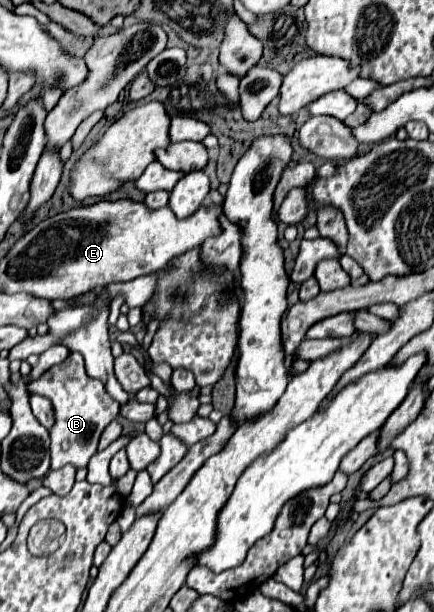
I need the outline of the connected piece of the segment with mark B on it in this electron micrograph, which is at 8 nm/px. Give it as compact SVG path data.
M71 352L65 362L49 368L37 380L27 382L27 390L31 394L41 394L49 398L55 408L55 426L53 426L53 432L49 432L51 470L61 468L65 464L73 464L75 468L87 466L91 456L97 452L97 442L103 428L117 418L121 406L105 392L103 382L87 376L83 366L83 356L77 352Z

